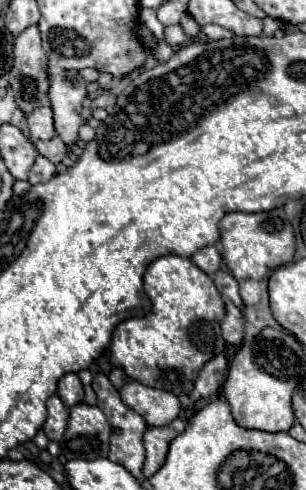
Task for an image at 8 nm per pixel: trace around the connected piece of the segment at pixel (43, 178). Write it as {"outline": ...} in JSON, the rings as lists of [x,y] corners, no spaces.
{"outline":[[[37,154],[35,162],[33,162],[33,166],[31,166],[31,172],[29,172],[27,182],[29,182],[29,184],[47,182],[53,174],[55,174],[55,164],[51,164],[51,160],[47,160],[45,156],[39,156],[39,154]]]}

